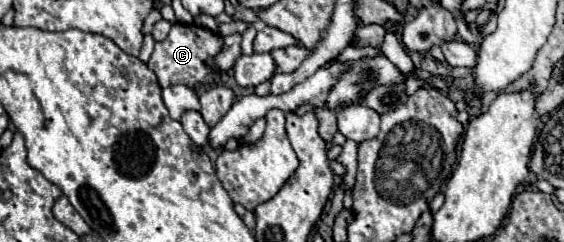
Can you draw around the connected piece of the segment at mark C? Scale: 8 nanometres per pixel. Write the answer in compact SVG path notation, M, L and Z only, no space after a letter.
M173 23L167 39L155 43L155 51L153 51L151 59L147 61L147 65L157 75L161 87L169 87L169 85L177 85L177 83L187 85L187 87L193 87L195 83L213 85L219 75L213 73L205 65L205 61L209 57L217 55L221 51L221 47L223 47L223 39L217 33L211 33L205 27L197 27L197 25Z

